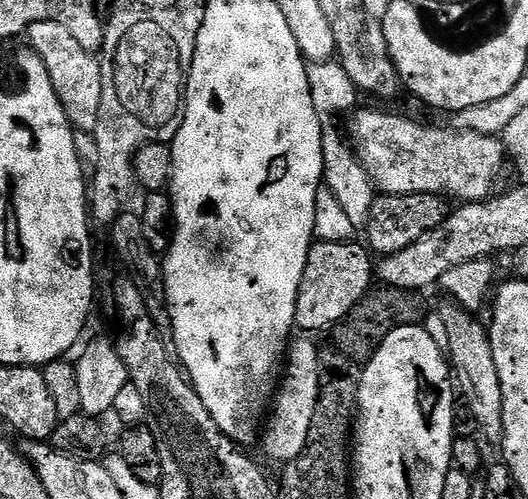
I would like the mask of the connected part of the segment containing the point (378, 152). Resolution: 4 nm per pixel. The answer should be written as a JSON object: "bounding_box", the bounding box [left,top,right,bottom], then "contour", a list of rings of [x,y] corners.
{"bounding_box":[352,109,506,202],"contour":[[[364,109],[352,121],[352,139],[357,160],[363,165],[365,175],[381,194],[434,193],[445,198],[457,197],[457,202],[487,201],[493,196],[492,188],[506,166],[503,140],[490,134],[476,134],[470,130],[427,129],[408,117],[396,113],[379,113],[376,109]]]}

